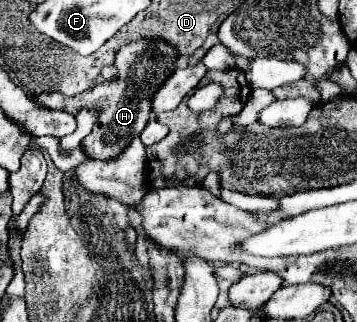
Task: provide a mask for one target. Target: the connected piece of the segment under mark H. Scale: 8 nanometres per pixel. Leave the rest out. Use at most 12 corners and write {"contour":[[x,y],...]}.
{"contour":[[164,41],[128,43],[116,81],[76,97],[42,93],[46,107],[100,109],[82,145],[112,159],[144,131],[150,97],[174,71]]}

